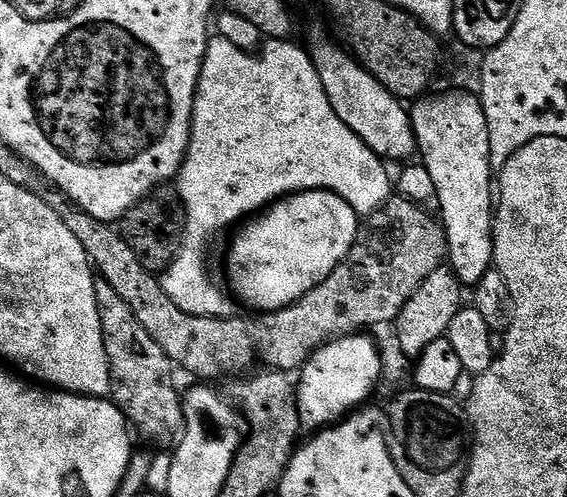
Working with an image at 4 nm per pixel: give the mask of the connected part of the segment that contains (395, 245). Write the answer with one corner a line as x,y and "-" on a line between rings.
393,199
390,200
389,204
381,210
380,213
373,214
371,218
371,224
373,224
373,230
369,233
369,238
362,240
360,244
354,248
353,252
349,254
347,258
347,264
340,265
340,267
335,270
326,281
319,283
319,287
315,287
310,291
306,297
301,297
293,305
288,305
286,309
279,309
276,313
272,315
249,315
253,317
240,317
240,315
234,315
231,317
196,317
195,315
187,315
179,309
171,299
171,295
167,295
165,290
165,285
163,284
162,278
156,273
152,273
147,266
141,263
139,255
135,255
135,251
131,247
131,243
127,243
124,232
120,228
114,227
112,224
96,221
90,213
84,213
82,209
76,207
69,207
69,210
64,210
63,216
67,227
71,227
71,231
77,236
79,241
83,243
83,247
89,253
89,259
93,262
94,266
99,270
100,276
110,281
111,284
117,288
116,296
131,307
133,314
137,316
139,321
143,323
143,327
147,327
147,331
151,331
151,335
156,339
163,351
168,357
173,360
174,366
178,370
186,369
193,377
201,377
202,382
205,383
217,383
220,377
229,377
232,373
245,373
248,374
256,361
262,361
262,366
268,367
273,371
280,371
282,373
292,374
294,371
300,370
304,366
305,362
313,356
314,353
320,351
324,345
330,345
332,341
339,340
340,337
351,337
360,334
362,331
373,331
376,325
385,325
388,323
396,322
397,318
400,317
403,307
408,303
411,298
415,295
415,291
419,291
419,287
424,283
430,275
437,269
442,268
446,264
449,255
449,240
445,234
445,226
436,216
434,218
428,213
429,209
422,207
415,201
406,199

